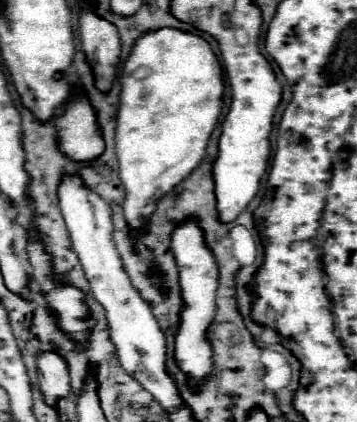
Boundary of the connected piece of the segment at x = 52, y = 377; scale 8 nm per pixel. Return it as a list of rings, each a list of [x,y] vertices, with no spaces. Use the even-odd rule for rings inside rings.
[[[43,350],[37,356],[39,368],[39,388],[47,404],[55,404],[61,396],[71,392],[69,370],[65,358],[57,350]]]

